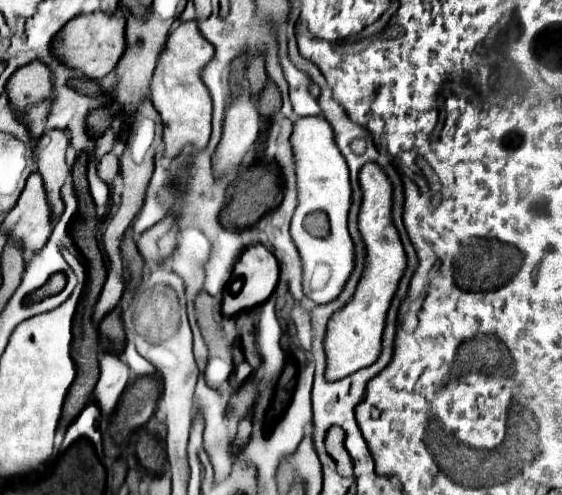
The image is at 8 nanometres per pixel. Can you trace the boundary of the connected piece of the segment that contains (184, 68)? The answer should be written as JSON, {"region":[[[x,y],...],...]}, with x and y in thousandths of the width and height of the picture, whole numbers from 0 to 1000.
{"region":[[[351,40],[322,44],[297,77],[297,93],[279,125],[272,162],[269,162],[269,202],[276,222],[290,242],[290,279],[294,279],[294,315],[311,319],[322,303],[340,291],[351,303],[368,299],[375,279],[375,226],[379,206],[368,174],[358,162],[358,141],[375,125],[383,97],[354,65]]]}

